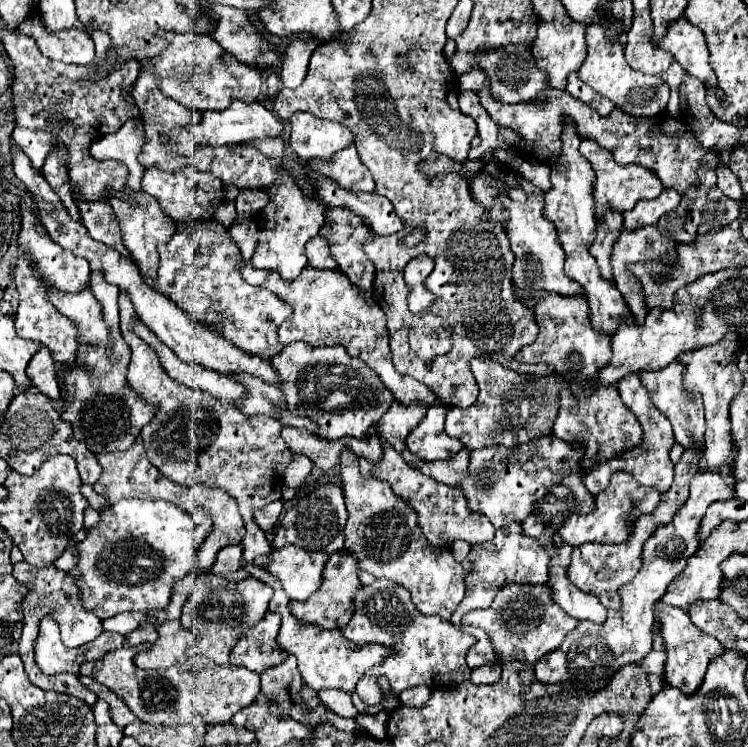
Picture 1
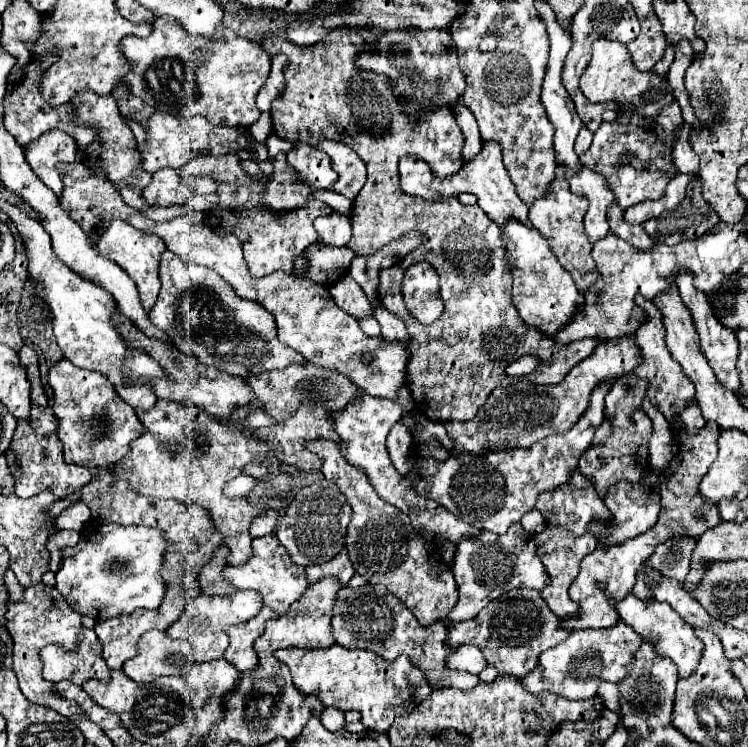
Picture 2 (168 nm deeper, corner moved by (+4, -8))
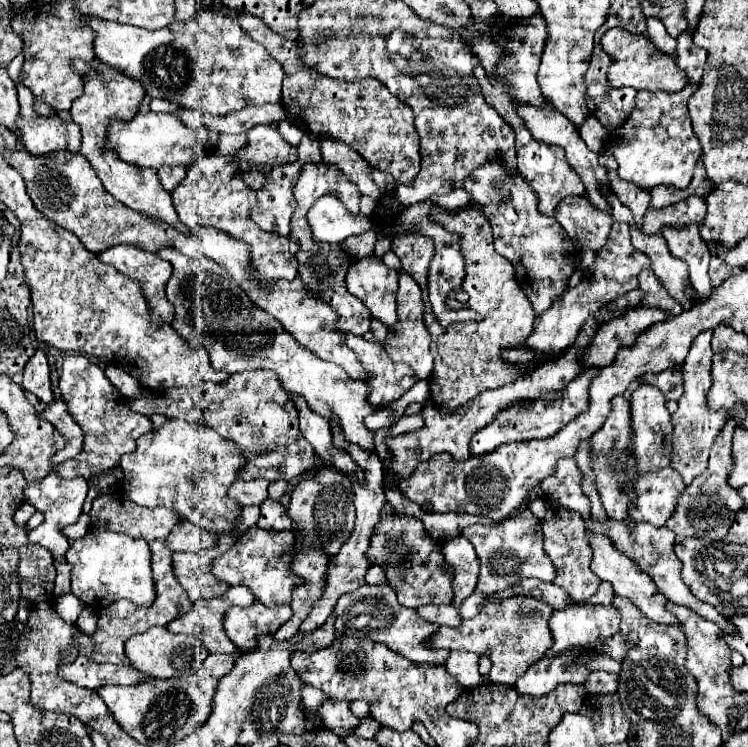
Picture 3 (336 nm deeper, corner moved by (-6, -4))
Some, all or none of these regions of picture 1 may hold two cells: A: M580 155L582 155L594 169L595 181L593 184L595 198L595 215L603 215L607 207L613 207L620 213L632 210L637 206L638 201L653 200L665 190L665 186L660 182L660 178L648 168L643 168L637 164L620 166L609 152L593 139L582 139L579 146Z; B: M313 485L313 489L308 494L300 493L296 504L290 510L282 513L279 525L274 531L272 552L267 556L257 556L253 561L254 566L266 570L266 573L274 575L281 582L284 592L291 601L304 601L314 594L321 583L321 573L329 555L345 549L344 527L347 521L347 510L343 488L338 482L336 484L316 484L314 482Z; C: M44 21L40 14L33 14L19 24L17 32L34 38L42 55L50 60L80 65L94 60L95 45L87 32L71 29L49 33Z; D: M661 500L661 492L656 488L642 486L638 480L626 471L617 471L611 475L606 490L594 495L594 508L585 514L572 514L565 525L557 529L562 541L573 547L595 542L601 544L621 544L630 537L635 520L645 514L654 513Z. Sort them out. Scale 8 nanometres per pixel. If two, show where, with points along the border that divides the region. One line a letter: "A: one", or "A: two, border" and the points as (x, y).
A: one
B: two, border (274, 548), (292, 543), (307, 550), (323, 550), (329, 554)
C: one
D: one

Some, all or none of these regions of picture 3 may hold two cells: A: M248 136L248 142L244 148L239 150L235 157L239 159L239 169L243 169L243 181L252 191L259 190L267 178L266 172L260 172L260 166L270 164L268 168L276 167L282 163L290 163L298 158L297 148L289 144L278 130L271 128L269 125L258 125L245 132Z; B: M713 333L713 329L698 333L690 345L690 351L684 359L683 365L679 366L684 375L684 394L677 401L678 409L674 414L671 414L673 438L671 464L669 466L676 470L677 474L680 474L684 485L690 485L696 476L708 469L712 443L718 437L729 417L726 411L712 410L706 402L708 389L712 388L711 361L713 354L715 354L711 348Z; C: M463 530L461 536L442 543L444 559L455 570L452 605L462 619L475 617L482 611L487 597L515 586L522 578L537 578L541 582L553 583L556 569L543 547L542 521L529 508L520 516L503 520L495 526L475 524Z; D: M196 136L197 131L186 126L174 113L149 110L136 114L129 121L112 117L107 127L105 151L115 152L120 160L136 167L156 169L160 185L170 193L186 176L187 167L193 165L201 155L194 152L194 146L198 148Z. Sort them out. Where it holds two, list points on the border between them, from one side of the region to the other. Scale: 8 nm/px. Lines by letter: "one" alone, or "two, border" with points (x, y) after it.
A: one
B: one
C: two, border (461, 535), (475, 551), (479, 561), (479, 570), (474, 591), (458, 608)
D: two, border (187, 166), (165, 164), (160, 165), (156, 169)

